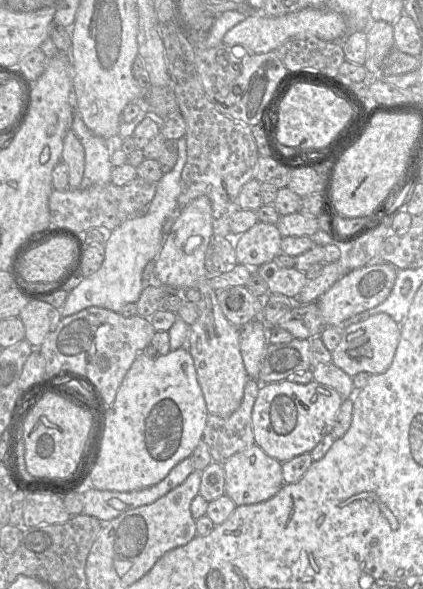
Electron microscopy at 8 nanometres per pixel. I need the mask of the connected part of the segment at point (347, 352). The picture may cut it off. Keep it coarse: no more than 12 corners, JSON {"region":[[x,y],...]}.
{"region":[[377,313],[344,329],[332,363],[351,377],[392,364],[401,325]]}

